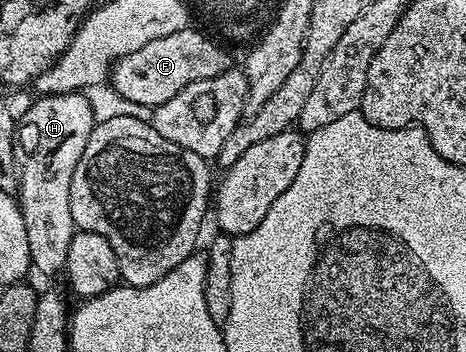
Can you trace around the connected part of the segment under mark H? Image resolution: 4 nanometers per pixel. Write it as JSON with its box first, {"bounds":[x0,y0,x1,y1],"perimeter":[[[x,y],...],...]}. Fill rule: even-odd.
{"bounds":[16,92,94,169],"perimeter":[[[83,92],[49,93],[37,96],[36,102],[19,118],[22,131],[16,131],[16,139],[34,143],[34,151],[38,153],[38,161],[46,163],[46,169],[74,169],[78,167],[78,159],[82,159],[82,151],[86,151],[86,143],[92,134],[94,116],[92,105]]]}

